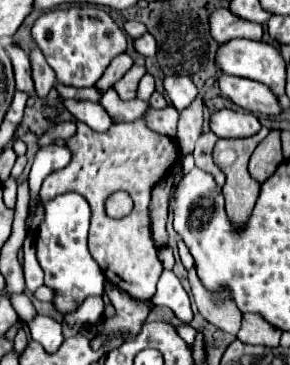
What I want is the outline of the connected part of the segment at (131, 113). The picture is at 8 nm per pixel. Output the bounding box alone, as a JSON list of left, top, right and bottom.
[99,87,149,121]

